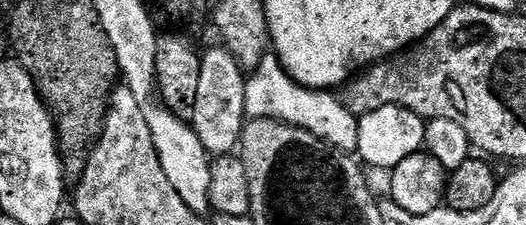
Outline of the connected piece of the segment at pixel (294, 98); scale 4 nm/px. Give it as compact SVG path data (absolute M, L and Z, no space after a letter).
M275 53L265 54L258 68L247 75L245 84L245 112L249 119L269 118L297 126L322 140L335 150L352 152L358 144L359 117L344 107L335 93L327 90L311 90L298 84L284 70Z

